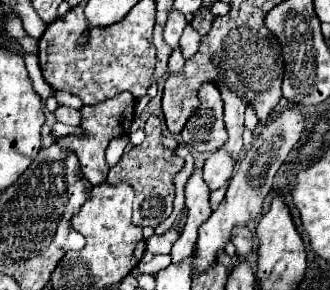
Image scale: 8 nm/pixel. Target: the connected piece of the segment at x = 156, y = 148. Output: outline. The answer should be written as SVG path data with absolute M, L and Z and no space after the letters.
M149 116L145 122L145 140L139 146L133 146L119 164L109 170L109 184L127 182L135 190L133 202L133 224L135 226L151 226L157 228L169 214L173 212L173 198L175 198L175 174L185 166L185 160L175 156L171 150L163 148L161 144L161 120L157 116Z

